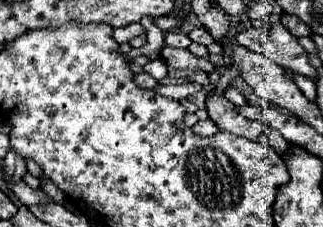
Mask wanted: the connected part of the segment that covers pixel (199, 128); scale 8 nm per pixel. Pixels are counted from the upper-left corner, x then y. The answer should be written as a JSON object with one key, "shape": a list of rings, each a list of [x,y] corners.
{"shape":[[[208,118],[208,120],[198,120],[194,126],[192,126],[192,132],[198,134],[198,136],[214,136],[218,132],[218,126]]]}

